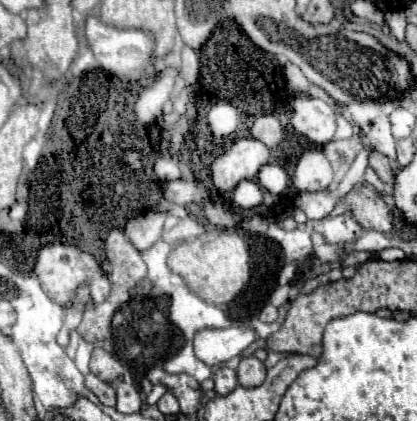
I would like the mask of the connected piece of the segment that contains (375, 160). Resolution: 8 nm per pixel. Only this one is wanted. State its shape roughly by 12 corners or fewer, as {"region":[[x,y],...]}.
{"region":[[374,151],[370,167],[382,183],[394,183],[392,161]]}

